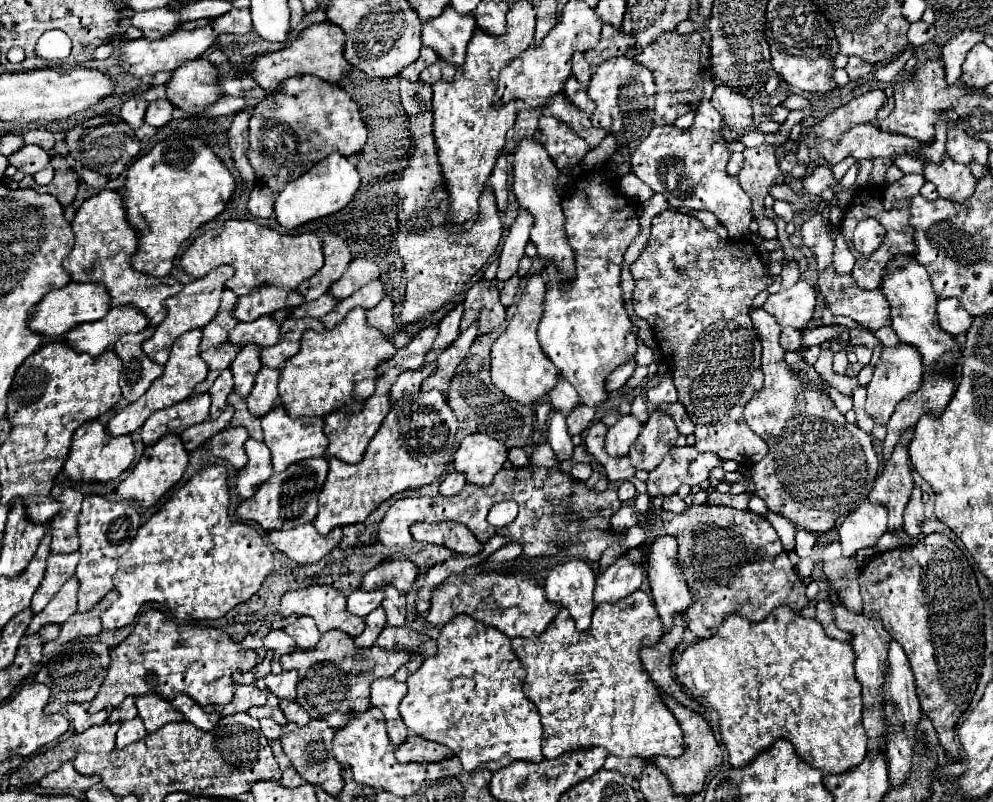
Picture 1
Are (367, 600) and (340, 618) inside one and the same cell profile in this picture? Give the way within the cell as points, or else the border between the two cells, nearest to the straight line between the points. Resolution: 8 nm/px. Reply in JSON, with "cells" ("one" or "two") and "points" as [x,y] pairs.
{"cells":"two","points":[[347,598],[347,609],[349,610],[349,613],[359,616],[361,617],[361,619],[364,620]]}

